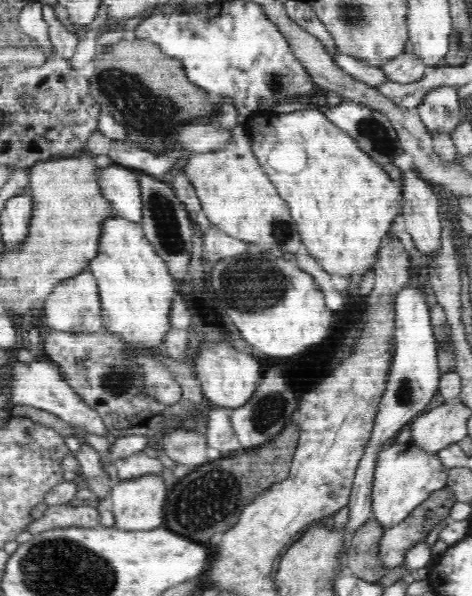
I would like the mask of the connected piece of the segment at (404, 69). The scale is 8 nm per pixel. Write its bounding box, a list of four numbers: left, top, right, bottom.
[381,54,427,83]

